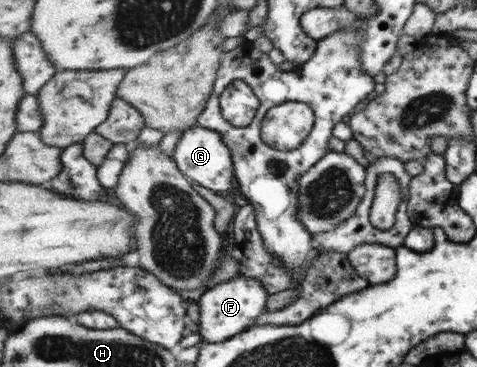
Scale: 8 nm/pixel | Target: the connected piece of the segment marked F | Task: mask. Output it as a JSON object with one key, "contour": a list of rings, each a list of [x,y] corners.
{"contour":[[[243,276],[208,288],[197,302],[200,308],[199,333],[206,342],[218,343],[245,332],[267,311],[270,295],[260,280]]]}

